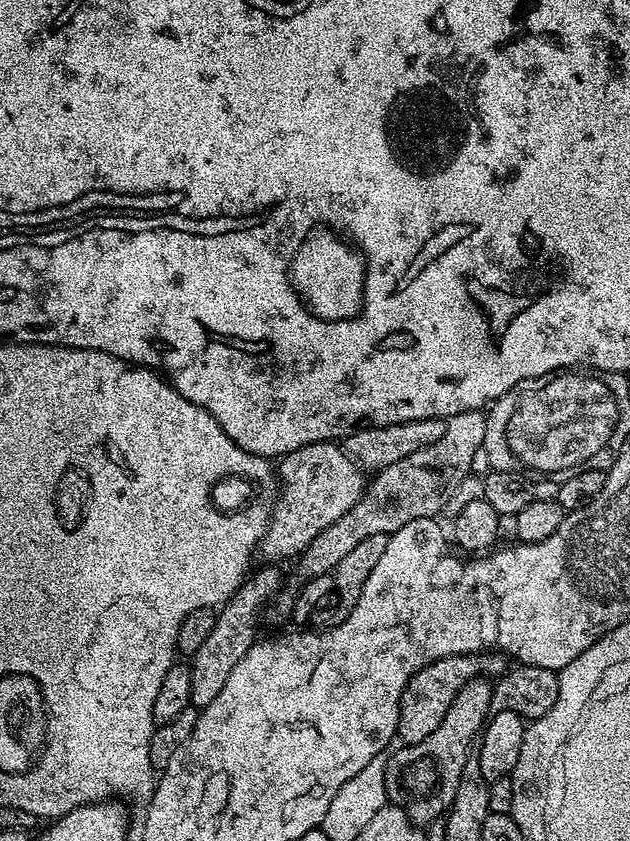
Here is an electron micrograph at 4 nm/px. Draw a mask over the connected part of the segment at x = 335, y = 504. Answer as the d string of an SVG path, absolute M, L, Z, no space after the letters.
M329 442L302 446L283 457L278 464L278 484L279 480L280 497L276 505L271 505L268 529L258 549L259 555L264 555L268 562L299 557L326 526L334 526L350 506L364 497L366 472L350 459L339 443Z

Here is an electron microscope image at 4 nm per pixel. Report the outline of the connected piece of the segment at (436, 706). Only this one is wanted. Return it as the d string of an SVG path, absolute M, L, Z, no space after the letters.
M477 654L474 656L447 656L441 660L435 660L433 664L427 664L422 670L418 670L406 682L406 690L402 690L402 702L398 714L398 726L396 735L405 745L417 744L434 734L446 718L446 710L450 710L450 702L471 680L477 678L499 678L506 671L505 657L500 654Z

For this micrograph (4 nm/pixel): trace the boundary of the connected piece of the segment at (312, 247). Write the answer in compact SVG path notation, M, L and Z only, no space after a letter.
M316 230L296 252L290 275L293 287L320 320L349 320L355 319L363 307L364 265L363 256L343 237L330 230Z

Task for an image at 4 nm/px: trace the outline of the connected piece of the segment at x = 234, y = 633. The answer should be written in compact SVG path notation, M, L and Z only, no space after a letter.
M257 567L236 589L236 593L216 612L214 630L210 630L206 642L202 642L200 649L190 657L191 707L197 710L210 706L210 702L214 702L214 698L218 698L222 686L226 686L226 678L230 678L230 670L234 670L234 666L238 666L238 658L242 658L242 654L246 654L246 650L250 650L250 646L258 639L256 623L262 620L262 609L277 595L282 584L282 576L280 580L280 572L276 569L279 567L264 567L268 568L258 569L259 567Z

